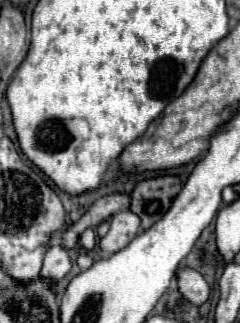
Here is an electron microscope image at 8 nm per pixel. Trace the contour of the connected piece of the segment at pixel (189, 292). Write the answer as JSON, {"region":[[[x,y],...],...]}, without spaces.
{"region":[[[182,267],[182,271],[178,273],[178,291],[192,305],[202,305],[210,295],[210,287],[204,277],[190,267]]]}

